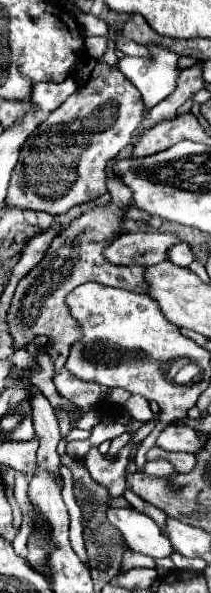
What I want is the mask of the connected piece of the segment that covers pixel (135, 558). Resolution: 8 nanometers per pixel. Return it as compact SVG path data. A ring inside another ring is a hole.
M126 551L123 556L122 567L119 569L119 574L123 574L137 567L156 569L157 565L151 557L135 551Z

